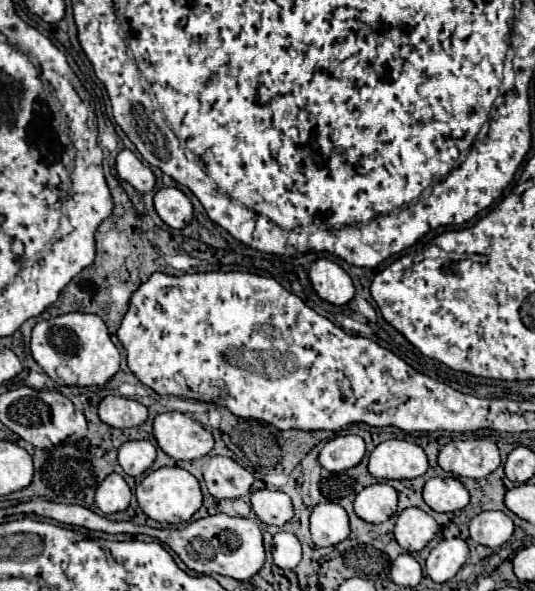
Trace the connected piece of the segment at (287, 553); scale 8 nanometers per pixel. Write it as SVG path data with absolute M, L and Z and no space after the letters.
M278 531L272 539L272 559L280 569L294 569L302 559L300 541L292 533Z

